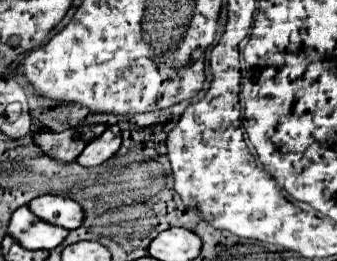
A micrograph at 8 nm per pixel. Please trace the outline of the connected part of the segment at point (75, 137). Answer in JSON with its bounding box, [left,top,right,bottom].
[34,124,106,162]

